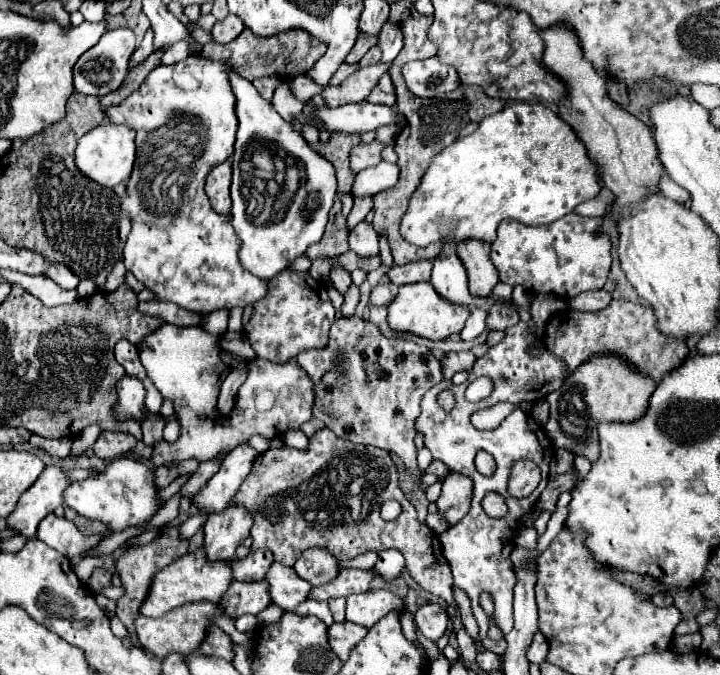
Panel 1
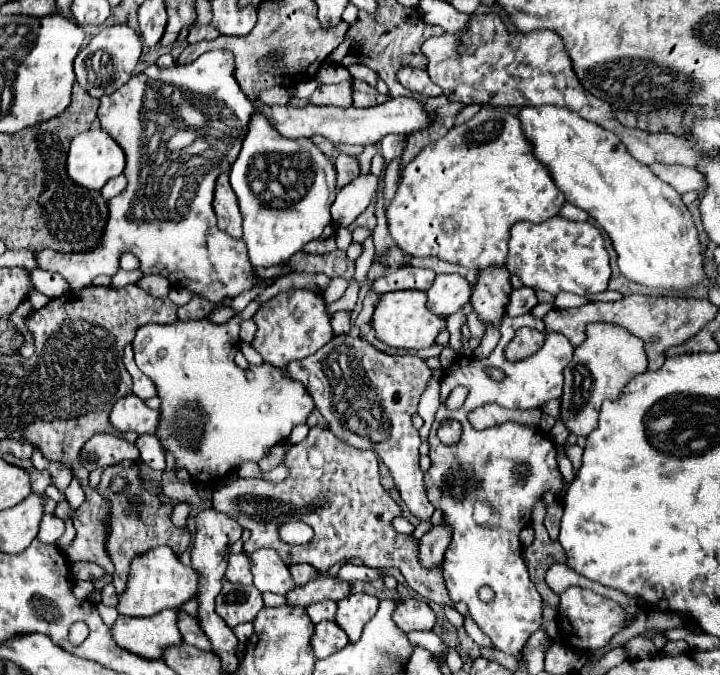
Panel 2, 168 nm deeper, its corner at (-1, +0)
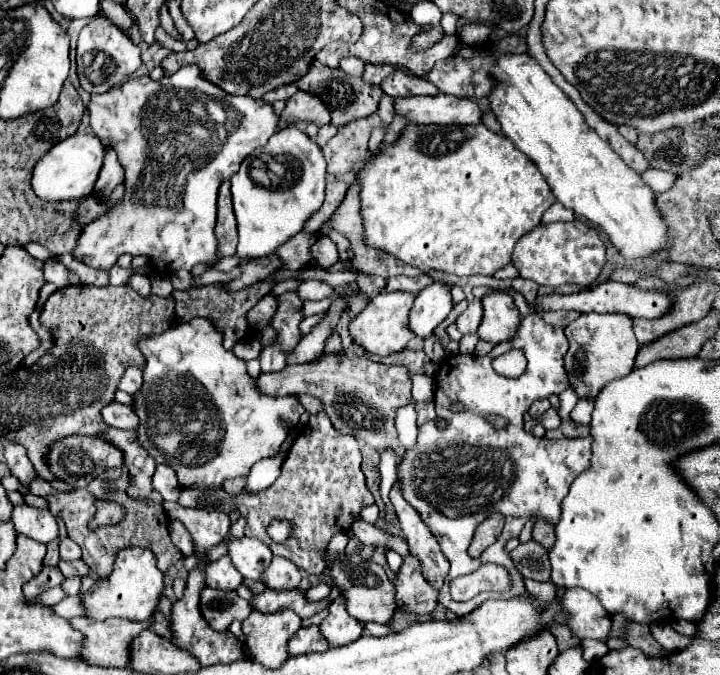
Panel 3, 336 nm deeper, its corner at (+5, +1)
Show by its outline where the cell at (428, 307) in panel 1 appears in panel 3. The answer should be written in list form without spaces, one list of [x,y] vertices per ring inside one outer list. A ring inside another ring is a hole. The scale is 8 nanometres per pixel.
[[[380,293],[376,295],[348,325],[350,337],[356,345],[360,345],[368,353],[376,355],[390,355],[396,351],[402,351],[406,343],[414,337],[412,331],[408,329],[408,313],[412,307],[414,297],[410,293]]]

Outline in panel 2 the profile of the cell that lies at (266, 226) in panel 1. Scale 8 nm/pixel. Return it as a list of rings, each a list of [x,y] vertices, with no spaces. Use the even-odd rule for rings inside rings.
[[[262,112],[250,116],[240,156],[230,170],[230,184],[244,216],[242,238],[254,268],[284,264],[304,244],[322,236],[322,230],[330,224],[330,206],[336,198],[336,170],[330,158],[308,138],[292,140],[278,136],[278,130]],[[274,184],[284,188],[284,196],[280,192],[270,196]]]

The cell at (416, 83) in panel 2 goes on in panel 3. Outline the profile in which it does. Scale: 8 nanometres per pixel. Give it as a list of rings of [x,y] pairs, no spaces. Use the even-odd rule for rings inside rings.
[[[396,71],[396,73],[388,75],[380,83],[380,89],[392,99],[414,97],[414,95],[438,95],[438,89],[436,89],[434,83],[430,83],[428,79],[406,75],[402,71]]]

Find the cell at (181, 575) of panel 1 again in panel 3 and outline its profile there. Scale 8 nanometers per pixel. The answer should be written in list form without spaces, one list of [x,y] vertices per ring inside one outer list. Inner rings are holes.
[[[142,547],[122,549],[116,555],[112,573],[106,579],[96,579],[94,587],[88,593],[80,595],[84,603],[84,613],[90,619],[104,621],[108,617],[124,617],[130,621],[148,621],[158,605],[158,597],[164,591],[164,575],[156,567],[156,557],[152,551]]]

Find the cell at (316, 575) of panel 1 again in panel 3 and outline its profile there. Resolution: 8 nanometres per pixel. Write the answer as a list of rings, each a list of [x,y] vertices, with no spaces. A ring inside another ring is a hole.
[[[274,557],[268,569],[264,569],[264,575],[260,577],[266,589],[296,589],[300,583],[300,571],[294,563],[290,563],[284,557]]]

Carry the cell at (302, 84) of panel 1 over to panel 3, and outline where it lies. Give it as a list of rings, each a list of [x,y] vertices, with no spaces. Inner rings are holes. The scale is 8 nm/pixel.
[[[346,57],[346,59],[340,61],[340,69],[346,71],[346,75],[358,77],[358,75],[364,73],[364,67],[366,67],[366,63],[362,59],[358,59],[358,57]]]

